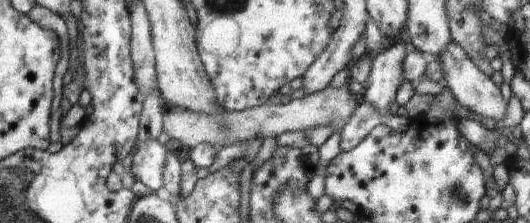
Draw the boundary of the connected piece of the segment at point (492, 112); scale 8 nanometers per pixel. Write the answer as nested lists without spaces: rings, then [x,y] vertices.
[[[453,41],[449,42],[438,55],[438,61],[444,75],[442,82],[451,90],[459,105],[496,122],[504,118],[508,103],[503,99],[500,87],[495,86],[490,76],[484,74],[459,45]]]

